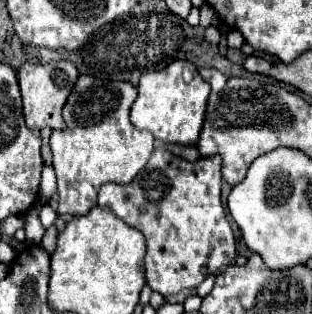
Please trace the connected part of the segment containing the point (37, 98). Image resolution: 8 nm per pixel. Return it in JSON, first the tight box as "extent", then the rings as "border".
{"extent":[18,61,78,129],"border":[[[52,61],[46,65],[32,65],[24,63],[18,69],[18,85],[22,93],[22,103],[24,103],[24,119],[30,129],[64,129],[64,119],[62,119],[62,107],[78,79],[78,71],[70,61]]]}

